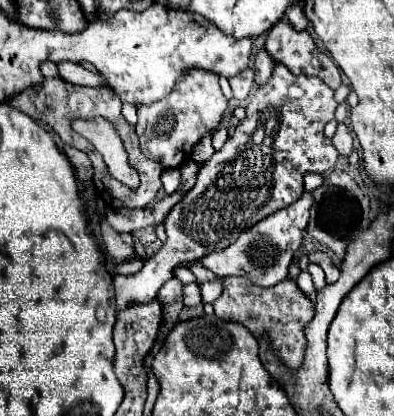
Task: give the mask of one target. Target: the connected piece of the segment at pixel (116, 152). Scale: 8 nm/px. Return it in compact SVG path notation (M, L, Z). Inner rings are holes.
M102 118L94 120L74 120L72 128L84 136L102 155L110 174L130 188L138 188L138 172L128 164L126 150L114 132L114 128Z

